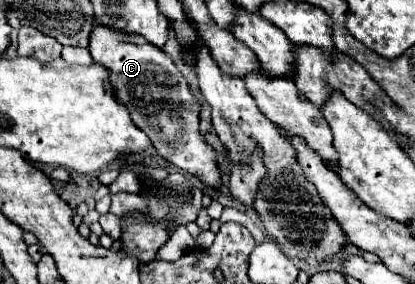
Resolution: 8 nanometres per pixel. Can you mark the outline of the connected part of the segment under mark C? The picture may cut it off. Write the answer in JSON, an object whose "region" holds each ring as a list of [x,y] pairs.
{"region":[[[97,25],[91,33],[89,53],[93,61],[107,67],[113,85],[113,95],[129,109],[133,123],[151,139],[157,155],[171,165],[195,175],[211,189],[221,187],[221,169],[217,165],[215,149],[199,133],[201,105],[189,91],[187,81],[159,47],[139,39],[139,35],[127,35]]]}

